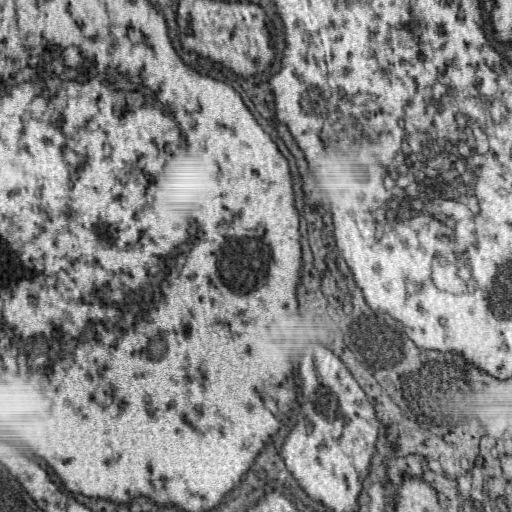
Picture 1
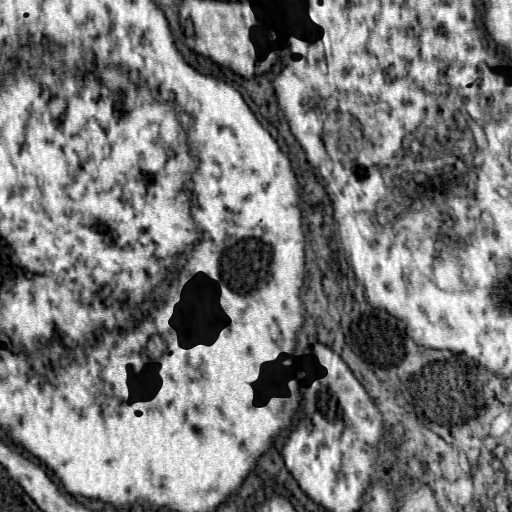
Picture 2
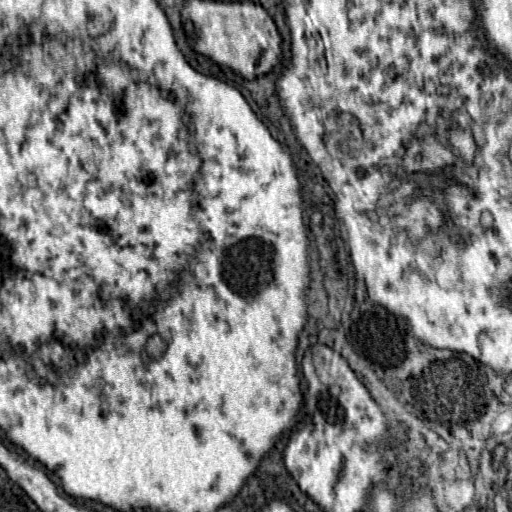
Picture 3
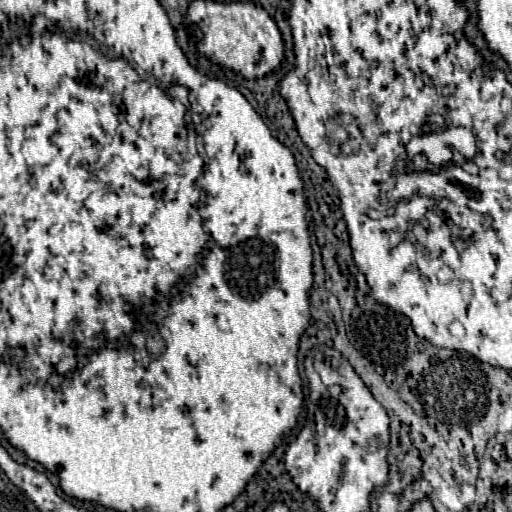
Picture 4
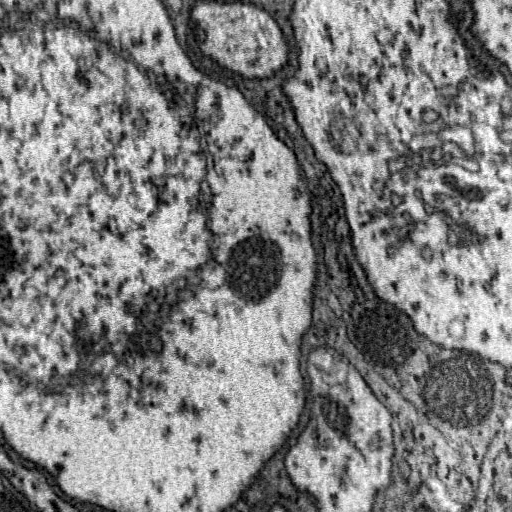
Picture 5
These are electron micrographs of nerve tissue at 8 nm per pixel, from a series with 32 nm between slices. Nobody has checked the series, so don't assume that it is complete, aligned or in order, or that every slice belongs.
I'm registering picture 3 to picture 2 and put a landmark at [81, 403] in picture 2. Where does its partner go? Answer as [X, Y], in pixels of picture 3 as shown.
[81, 403]

